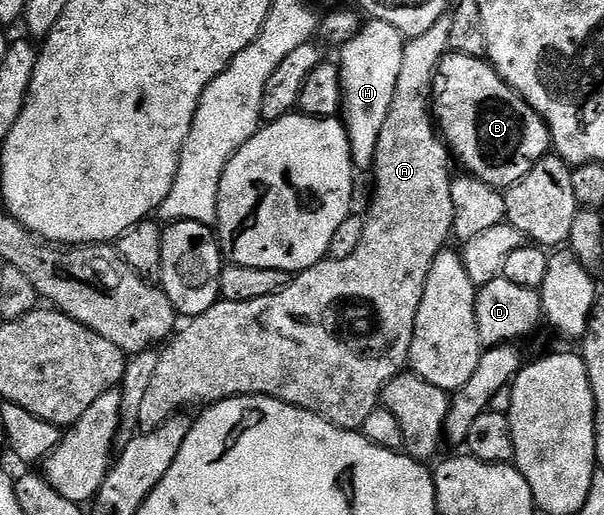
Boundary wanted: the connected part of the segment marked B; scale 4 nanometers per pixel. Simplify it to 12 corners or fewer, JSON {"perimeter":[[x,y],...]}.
{"perimeter":[[447,53],[438,133],[505,188],[551,153],[542,115],[486,58]]}

